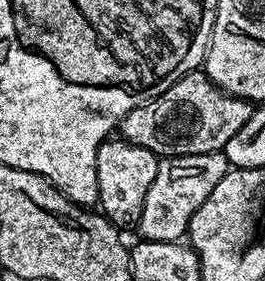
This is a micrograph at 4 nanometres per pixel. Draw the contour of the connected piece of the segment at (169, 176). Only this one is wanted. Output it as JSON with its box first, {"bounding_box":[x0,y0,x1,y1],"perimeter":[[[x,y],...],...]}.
{"bounding_box":[137,152,229,244],"perimeter":[[[222,152],[209,154],[189,154],[188,156],[169,156],[160,159],[157,166],[157,178],[145,194],[145,206],[141,206],[141,218],[137,225],[138,234],[144,240],[173,244],[187,236],[187,227],[201,207],[201,202],[213,194],[217,182],[225,178],[229,171],[227,156]]]}

